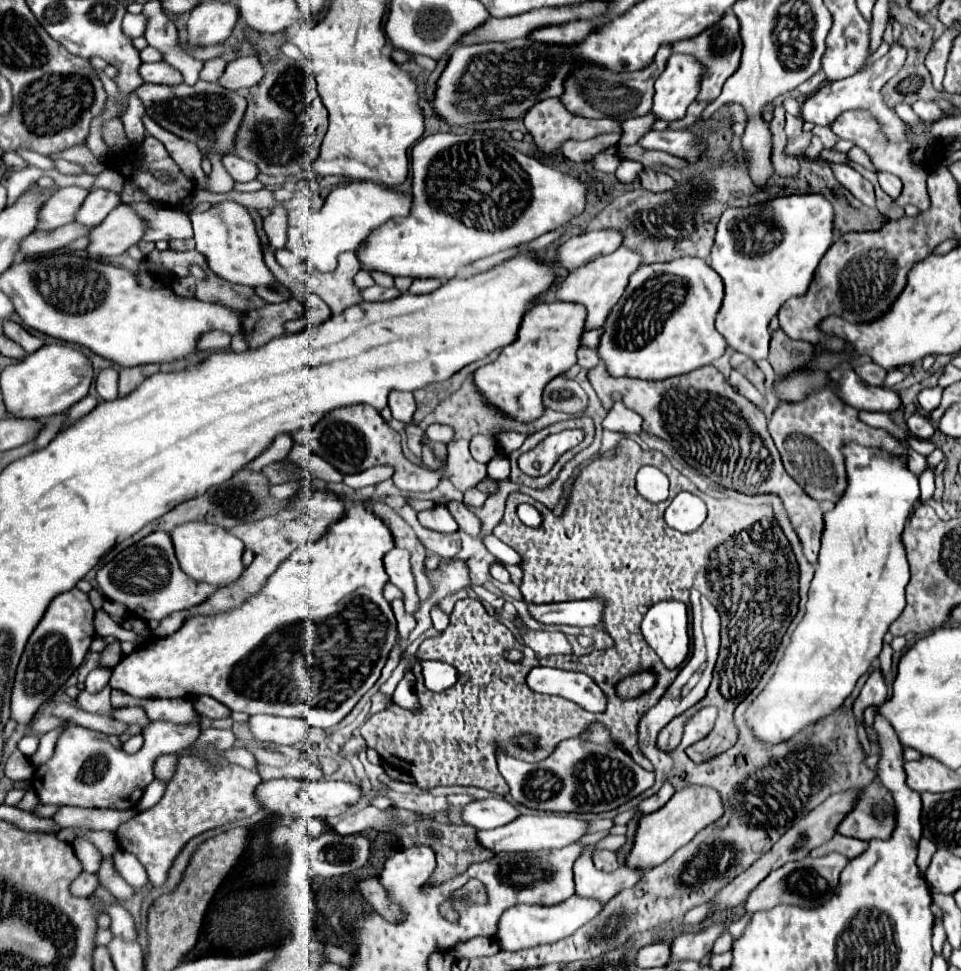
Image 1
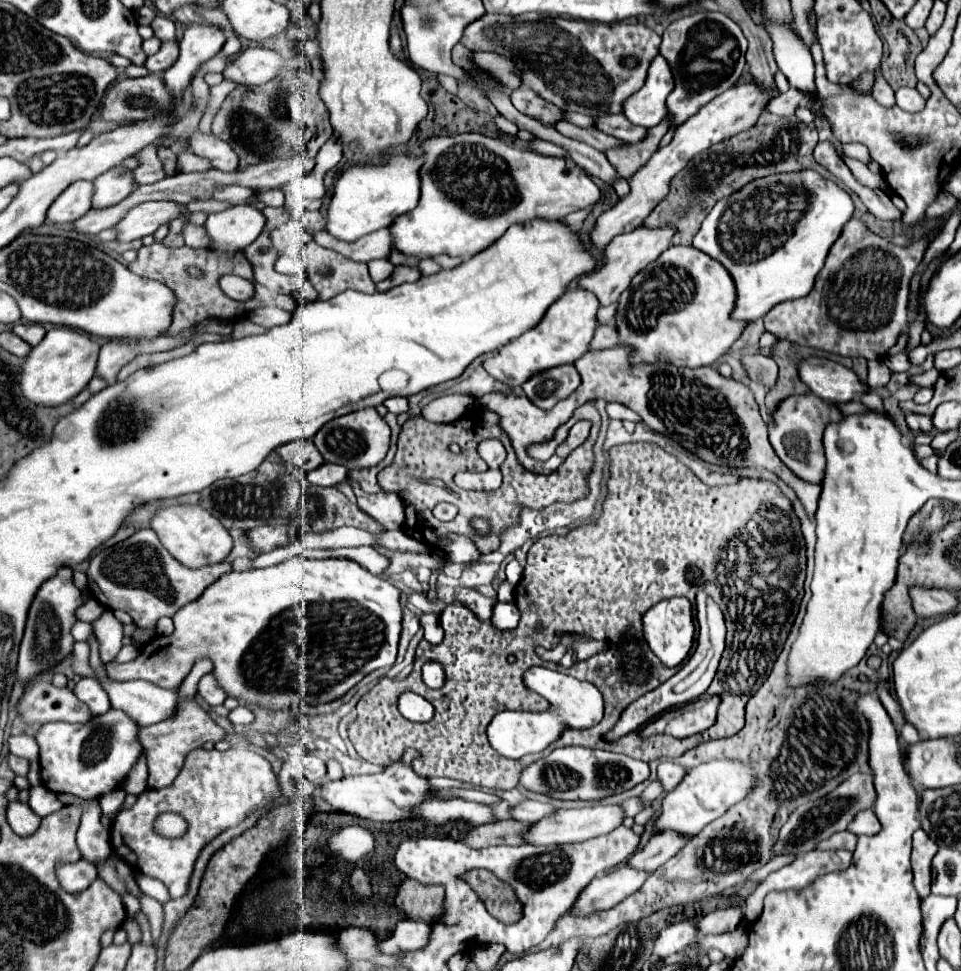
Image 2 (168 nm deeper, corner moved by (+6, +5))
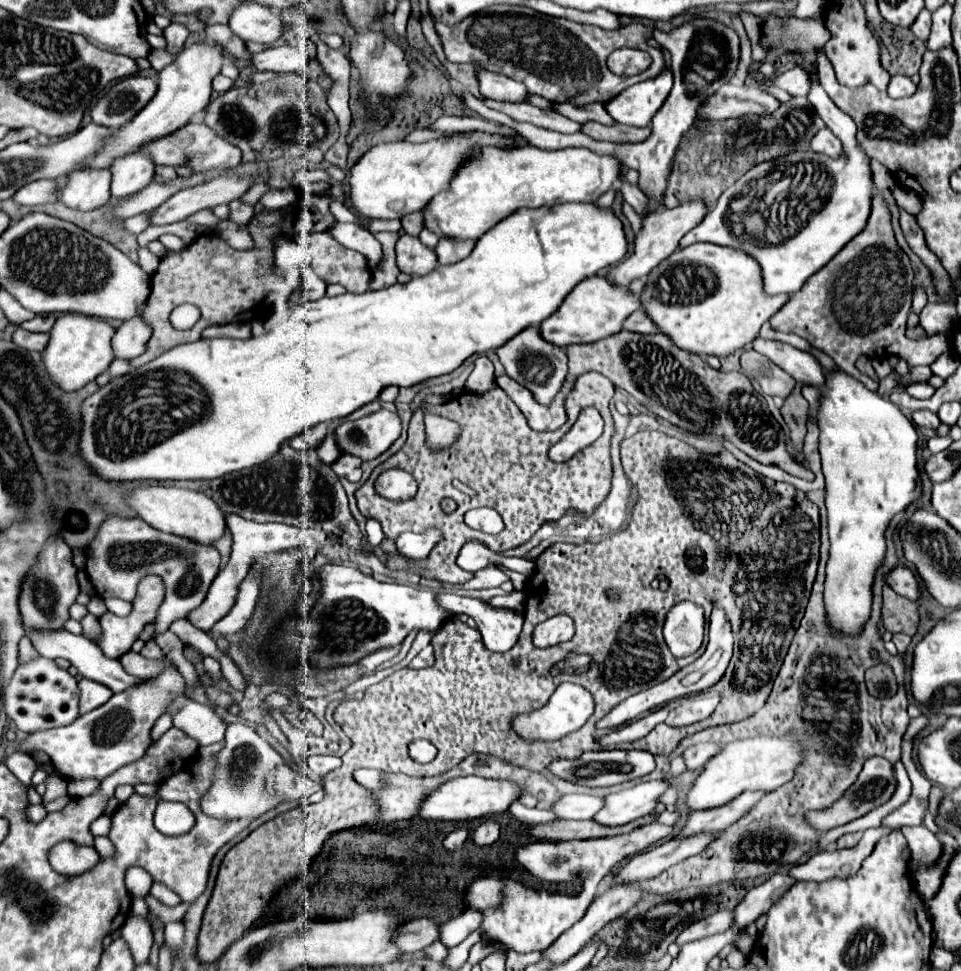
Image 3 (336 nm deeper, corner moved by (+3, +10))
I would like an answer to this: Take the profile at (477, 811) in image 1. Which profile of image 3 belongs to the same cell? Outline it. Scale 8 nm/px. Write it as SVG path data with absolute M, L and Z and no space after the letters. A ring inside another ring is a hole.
M569 794L553 804L553 812L561 818L571 820L591 820L605 806L603 796L591 794Z

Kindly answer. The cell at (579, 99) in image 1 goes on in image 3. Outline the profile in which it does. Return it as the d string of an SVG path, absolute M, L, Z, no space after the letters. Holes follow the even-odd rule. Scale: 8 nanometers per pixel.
M503 8L503 10L505 12L499 12L499 14L471 14L453 26L435 22L435 30L439 34L439 40L441 40L447 60L449 62L473 62L473 64L481 66L483 70L505 74L505 76L525 84L529 94L539 94L551 102L573 100L575 104L607 102L609 98L615 98L619 92L623 92L627 86L631 86L631 84L625 84L625 78L615 76L613 72L607 70L605 60L607 60L609 52L613 52L617 48L637 48L637 50L647 50L651 54L653 64L647 70L647 80L659 76L667 68L663 52L659 48L647 46L647 42L645 42L645 38L651 36L649 26L645 28L643 24L627 24L627 26L621 26L619 30L603 30L603 28L591 26L591 24L577 24L577 22L571 22L565 18L545 16L531 8Z

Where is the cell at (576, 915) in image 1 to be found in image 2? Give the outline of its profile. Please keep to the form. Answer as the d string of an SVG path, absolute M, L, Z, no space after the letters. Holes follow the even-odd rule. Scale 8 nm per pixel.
M620 865L608 871L608 875L592 879L590 885L580 891L570 913L586 917L602 909L612 909L622 899L632 895L636 889L640 889L640 885L646 881L648 875L650 873L632 869L628 865Z

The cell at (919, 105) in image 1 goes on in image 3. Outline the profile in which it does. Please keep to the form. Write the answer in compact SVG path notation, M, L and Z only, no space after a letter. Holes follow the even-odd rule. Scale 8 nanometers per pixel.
M891 76L891 82L887 86L887 94L891 98L905 98L905 96L911 96L917 92L917 84L913 84L911 78L907 76Z

